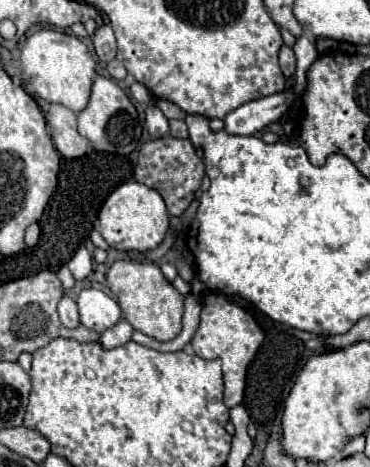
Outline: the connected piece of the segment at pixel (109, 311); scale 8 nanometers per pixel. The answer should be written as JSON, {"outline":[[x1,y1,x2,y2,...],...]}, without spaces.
{"outline":[[84,288,80,292,78,312,80,312,80,324,96,332,104,332,122,318,118,302,96,288]]}

